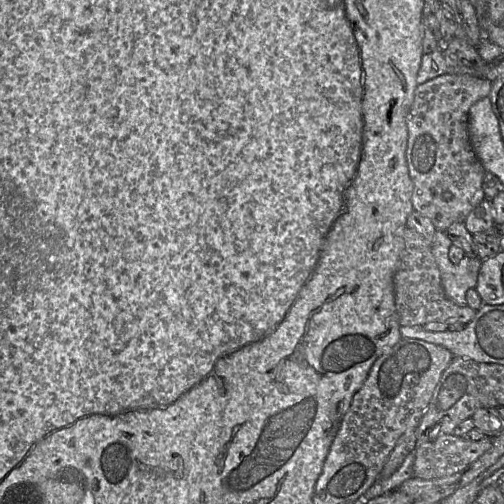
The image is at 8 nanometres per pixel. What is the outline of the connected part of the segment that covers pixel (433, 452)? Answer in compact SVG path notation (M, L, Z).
M441 434L415 449L413 475L425 480L442 478L462 471L492 446L492 437L473 441L454 434Z

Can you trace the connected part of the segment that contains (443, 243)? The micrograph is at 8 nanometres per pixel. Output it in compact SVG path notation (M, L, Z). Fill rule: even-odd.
M436 230L434 240L432 243L432 253L434 255L436 264L440 271L441 283L445 292L445 295L452 300L458 306L464 306L467 304L466 292L471 288L475 288L477 284L478 272L481 267L482 261L478 257L464 255L461 261L454 265L449 259L449 248L452 245L451 239L446 232Z

